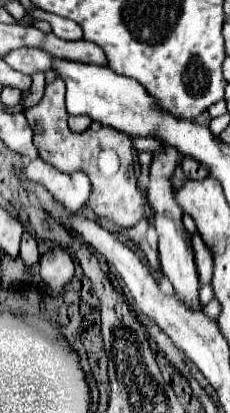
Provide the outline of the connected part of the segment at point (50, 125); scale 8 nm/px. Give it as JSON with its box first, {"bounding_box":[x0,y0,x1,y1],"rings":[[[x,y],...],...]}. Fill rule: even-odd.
{"bounding_box":[25,83,153,227],"rings":[[[49,83],[45,87],[45,97],[31,109],[25,109],[25,117],[35,131],[35,147],[43,161],[51,163],[59,171],[73,173],[85,171],[91,179],[89,207],[97,217],[105,217],[119,227],[133,227],[143,217],[153,219],[153,209],[145,193],[139,191],[135,171],[133,171],[133,141],[129,135],[119,133],[112,127],[93,122],[87,131],[75,133],[67,125],[65,111],[65,85]]]}

